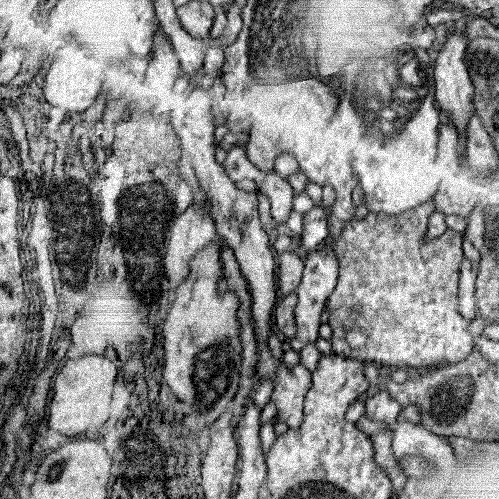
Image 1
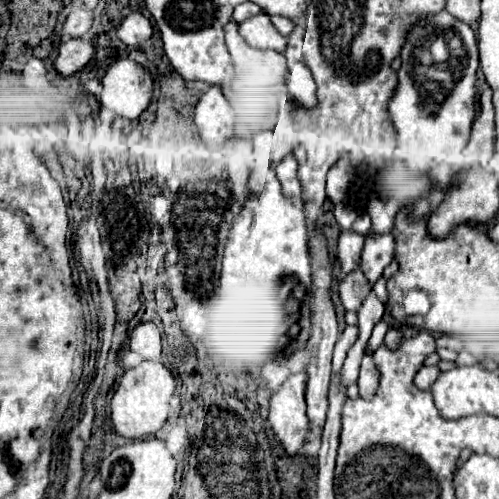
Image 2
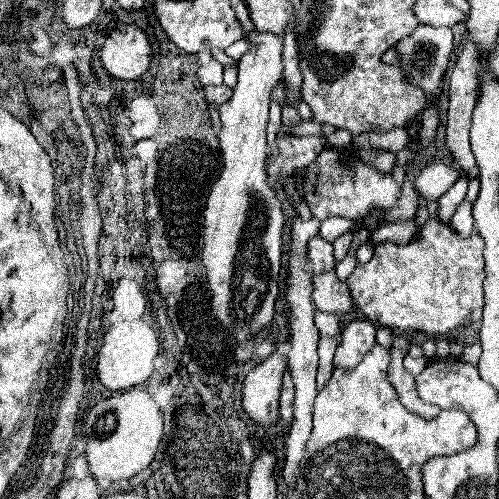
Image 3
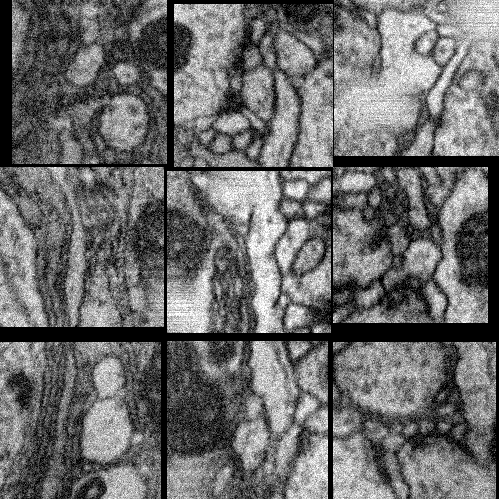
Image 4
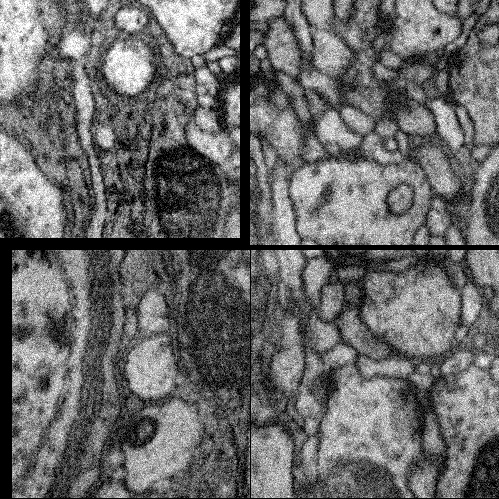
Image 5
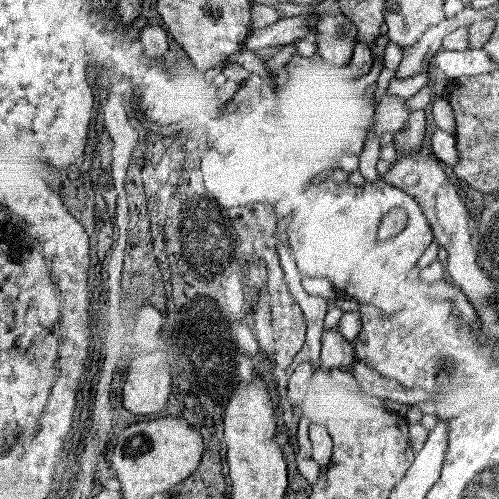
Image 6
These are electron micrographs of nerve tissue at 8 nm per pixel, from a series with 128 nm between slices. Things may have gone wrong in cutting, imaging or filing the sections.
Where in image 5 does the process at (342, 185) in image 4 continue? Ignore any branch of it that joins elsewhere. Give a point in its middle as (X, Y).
(386, 127)

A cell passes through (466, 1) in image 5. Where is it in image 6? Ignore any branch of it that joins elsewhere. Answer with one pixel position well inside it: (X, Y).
(480, 33)

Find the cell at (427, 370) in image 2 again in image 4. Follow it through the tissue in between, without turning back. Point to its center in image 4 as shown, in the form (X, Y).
(392, 443)

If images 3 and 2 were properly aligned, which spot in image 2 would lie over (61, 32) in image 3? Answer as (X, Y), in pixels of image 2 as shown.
(73, 69)

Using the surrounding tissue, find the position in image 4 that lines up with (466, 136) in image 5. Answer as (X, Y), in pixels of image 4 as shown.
(440, 182)

